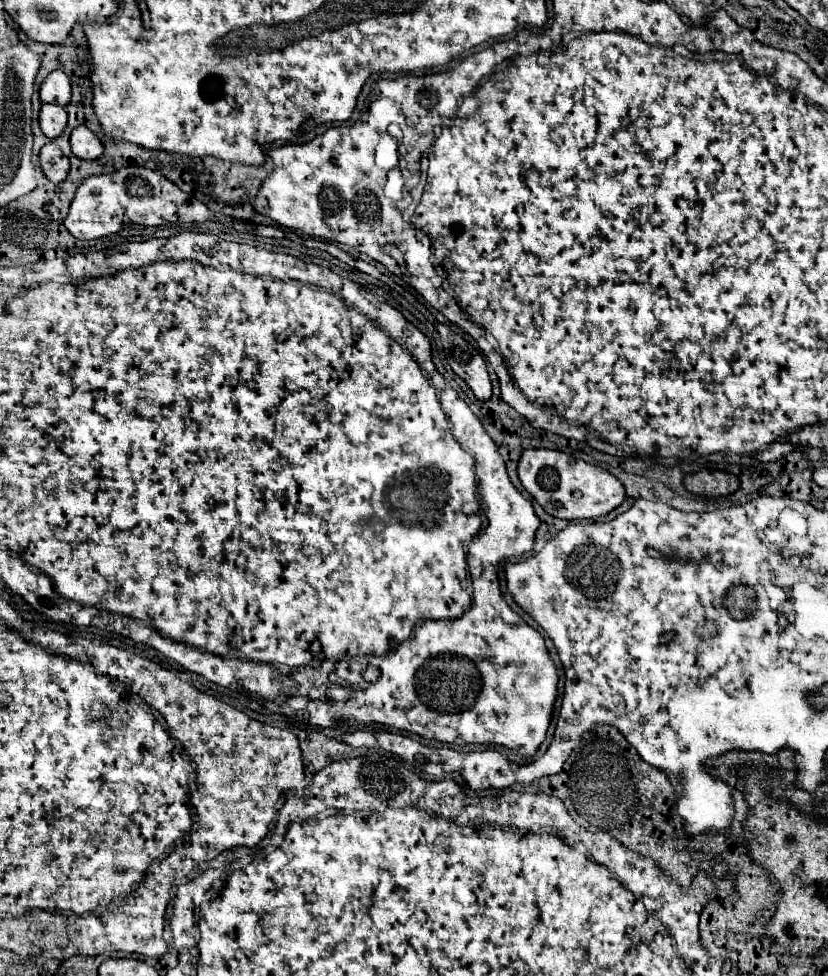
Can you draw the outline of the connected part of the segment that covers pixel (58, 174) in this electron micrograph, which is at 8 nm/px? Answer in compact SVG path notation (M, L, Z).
M50 142L40 150L40 166L42 166L46 178L52 180L54 184L58 184L68 176L70 160L68 160L68 156L64 156L64 152L54 142Z

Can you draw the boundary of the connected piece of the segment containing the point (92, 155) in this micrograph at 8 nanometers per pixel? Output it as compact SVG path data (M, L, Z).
M86 126L74 128L74 132L70 136L70 144L72 144L74 156L78 156L82 160L96 160L104 152L104 146L98 140L98 136Z

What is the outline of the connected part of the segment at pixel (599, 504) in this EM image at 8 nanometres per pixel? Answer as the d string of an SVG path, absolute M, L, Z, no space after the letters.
M526 450L518 464L518 478L526 492L554 518L600 518L618 508L626 498L622 482L608 470L584 460L574 460L558 450Z

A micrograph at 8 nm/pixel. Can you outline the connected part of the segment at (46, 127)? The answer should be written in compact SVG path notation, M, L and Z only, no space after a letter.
M42 104L40 128L48 138L52 138L52 140L58 138L66 128L66 120L68 120L68 114L66 114L66 110L62 106Z

